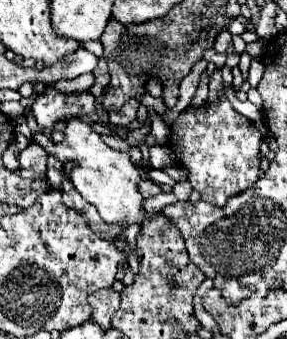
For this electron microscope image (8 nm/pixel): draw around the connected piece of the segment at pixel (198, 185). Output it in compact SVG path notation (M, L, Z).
M221 89L217 101L207 101L199 107L191 105L179 113L179 117L169 123L171 129L171 149L175 151L177 163L187 169L187 179L201 193L201 199L223 207L227 199L253 187L261 171L261 133L259 129L241 113L237 113L227 99L227 89Z

